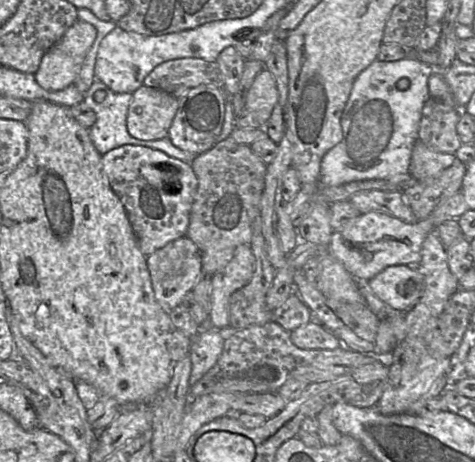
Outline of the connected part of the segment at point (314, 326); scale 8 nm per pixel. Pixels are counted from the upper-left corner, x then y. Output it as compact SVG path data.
M312 321L290 333L295 346L304 350L334 350L345 347L342 341L320 322Z

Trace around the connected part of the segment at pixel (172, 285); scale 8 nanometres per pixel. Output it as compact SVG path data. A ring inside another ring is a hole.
M186 236L176 239L147 257L147 267L155 299L167 312L176 308L193 290L202 271L201 254L197 246Z

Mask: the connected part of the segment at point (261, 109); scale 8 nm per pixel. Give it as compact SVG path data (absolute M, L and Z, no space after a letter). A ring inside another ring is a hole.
M263 69L246 92L245 107L254 113L264 127L278 103L279 93L273 75Z

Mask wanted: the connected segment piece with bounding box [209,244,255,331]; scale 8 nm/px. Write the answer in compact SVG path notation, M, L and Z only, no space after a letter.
M239 245L225 268L211 276L212 296L209 319L219 331L230 327L231 295L247 285L255 270L255 257L248 245Z

